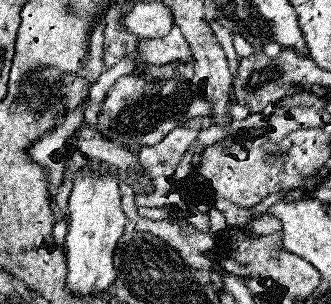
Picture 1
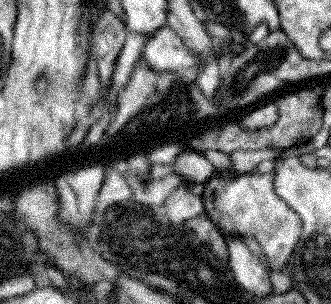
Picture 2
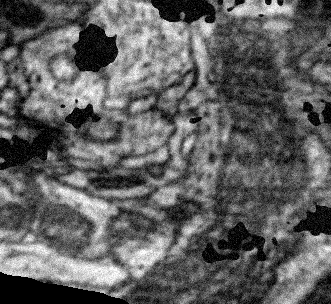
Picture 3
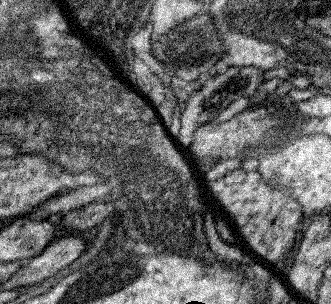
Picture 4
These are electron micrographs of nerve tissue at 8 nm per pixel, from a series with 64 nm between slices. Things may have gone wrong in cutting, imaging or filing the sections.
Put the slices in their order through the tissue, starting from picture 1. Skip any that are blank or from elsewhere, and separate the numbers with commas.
1, 2, 3, 4

